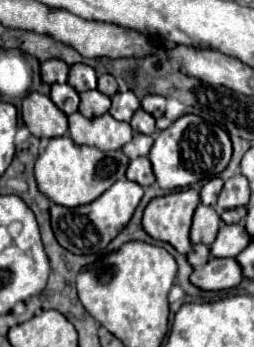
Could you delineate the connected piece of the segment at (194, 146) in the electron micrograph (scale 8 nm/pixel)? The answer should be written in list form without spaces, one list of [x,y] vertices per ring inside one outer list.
[[[185,114],[175,120],[167,130],[157,132],[155,144],[149,152],[149,160],[153,164],[157,184],[163,190],[185,188],[195,182],[211,180],[225,170],[231,160],[231,140],[221,126],[211,124],[195,114]]]

